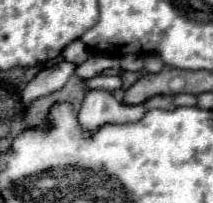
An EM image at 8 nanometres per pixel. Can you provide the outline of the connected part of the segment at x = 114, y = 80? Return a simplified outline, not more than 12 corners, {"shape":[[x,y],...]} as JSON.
{"shape":[[96,75],[84,81],[84,89],[122,89],[118,75]]}

